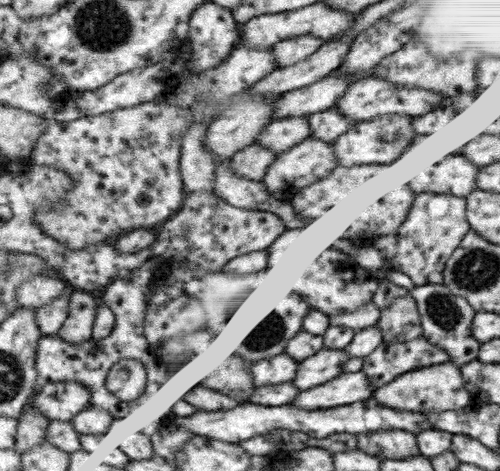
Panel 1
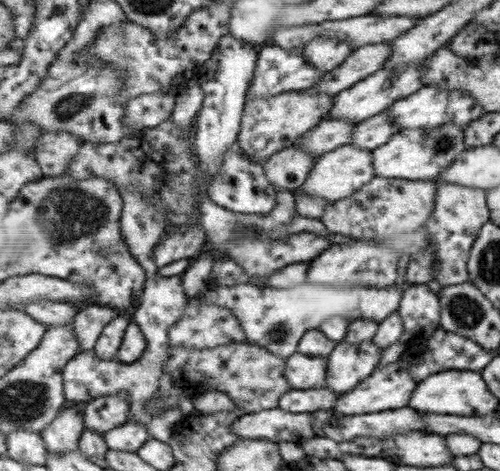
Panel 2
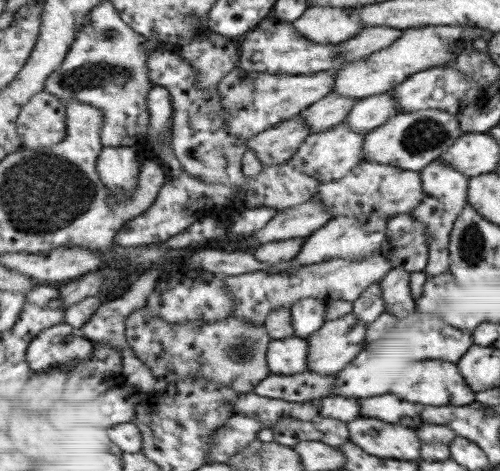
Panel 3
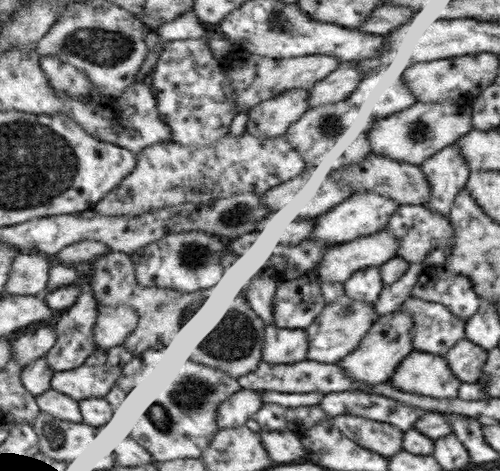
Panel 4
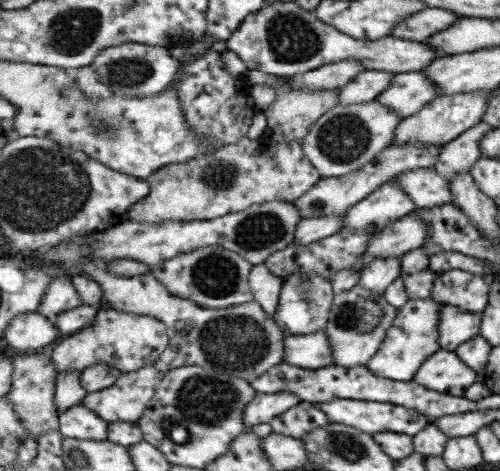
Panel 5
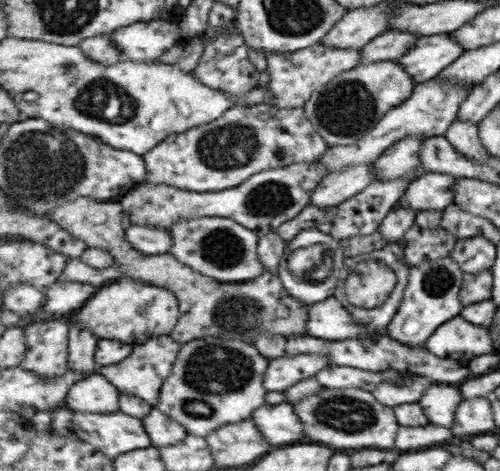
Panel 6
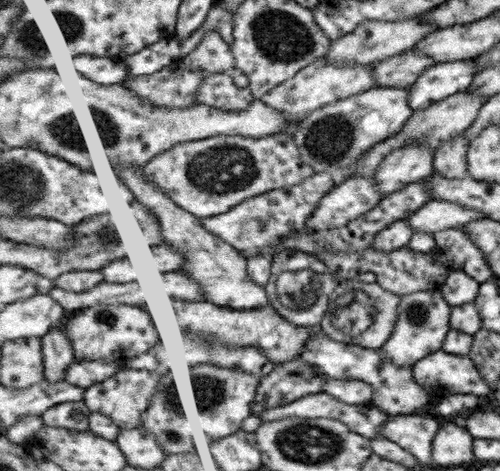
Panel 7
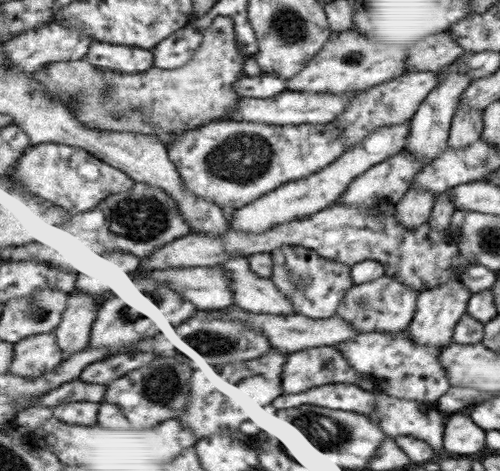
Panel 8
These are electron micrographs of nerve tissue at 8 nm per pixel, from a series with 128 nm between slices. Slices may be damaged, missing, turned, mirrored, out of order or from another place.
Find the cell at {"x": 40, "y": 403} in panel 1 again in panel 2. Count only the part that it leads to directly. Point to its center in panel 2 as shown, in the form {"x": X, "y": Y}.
{"x": 103, "y": 415}

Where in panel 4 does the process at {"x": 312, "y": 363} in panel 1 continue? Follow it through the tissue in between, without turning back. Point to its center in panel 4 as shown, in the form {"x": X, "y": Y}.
{"x": 342, "y": 329}

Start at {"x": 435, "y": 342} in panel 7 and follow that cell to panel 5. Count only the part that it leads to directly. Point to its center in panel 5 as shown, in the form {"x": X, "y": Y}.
{"x": 415, "y": 337}

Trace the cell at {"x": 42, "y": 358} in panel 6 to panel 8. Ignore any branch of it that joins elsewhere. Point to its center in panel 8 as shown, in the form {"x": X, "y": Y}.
{"x": 39, "y": 355}

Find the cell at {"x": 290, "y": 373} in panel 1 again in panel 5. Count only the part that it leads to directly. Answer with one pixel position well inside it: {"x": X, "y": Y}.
{"x": 306, "y": 351}

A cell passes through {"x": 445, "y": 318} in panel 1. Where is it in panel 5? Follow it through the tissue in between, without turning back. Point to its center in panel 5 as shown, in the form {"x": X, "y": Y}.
{"x": 463, "y": 289}

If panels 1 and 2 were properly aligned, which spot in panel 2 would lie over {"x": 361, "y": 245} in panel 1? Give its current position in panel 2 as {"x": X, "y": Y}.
{"x": 376, "y": 246}

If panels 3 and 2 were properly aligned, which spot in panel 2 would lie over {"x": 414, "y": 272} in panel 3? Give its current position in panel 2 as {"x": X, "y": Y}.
{"x": 439, "y": 281}

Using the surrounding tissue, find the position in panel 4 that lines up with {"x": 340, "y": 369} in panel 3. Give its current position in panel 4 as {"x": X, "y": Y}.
{"x": 326, "y": 362}

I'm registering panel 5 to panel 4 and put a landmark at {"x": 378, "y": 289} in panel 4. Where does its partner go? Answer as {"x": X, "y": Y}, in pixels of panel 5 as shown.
{"x": 388, "y": 293}

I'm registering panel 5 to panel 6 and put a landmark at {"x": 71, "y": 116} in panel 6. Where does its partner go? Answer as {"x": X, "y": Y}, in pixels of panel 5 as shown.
{"x": 67, "y": 138}

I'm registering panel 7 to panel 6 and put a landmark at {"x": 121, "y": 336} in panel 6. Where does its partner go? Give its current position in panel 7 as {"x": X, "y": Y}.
{"x": 92, "y": 364}

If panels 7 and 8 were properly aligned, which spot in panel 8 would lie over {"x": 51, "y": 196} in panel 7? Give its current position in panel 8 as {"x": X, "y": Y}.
{"x": 73, "y": 187}

